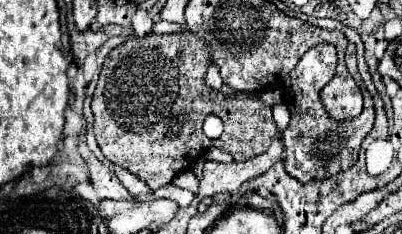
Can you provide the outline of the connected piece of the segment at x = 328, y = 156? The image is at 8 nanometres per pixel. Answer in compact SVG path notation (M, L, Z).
M323 43L323 45L309 49L301 57L299 65L285 79L283 101L291 111L289 127L283 131L283 137L281 137L285 151L287 151L285 169L289 175L299 179L301 183L309 183L311 179L327 179L339 171L353 167L357 161L361 141L367 137L367 133L371 131L373 121L375 121L373 101L365 87L361 89L363 97L365 97L365 105L363 105L363 113L357 119L347 121L347 123L335 123L335 121L331 121L331 117L327 117L327 113L319 101L319 93L325 87L325 83L331 81L331 77L335 73L335 65L337 65L335 47Z

